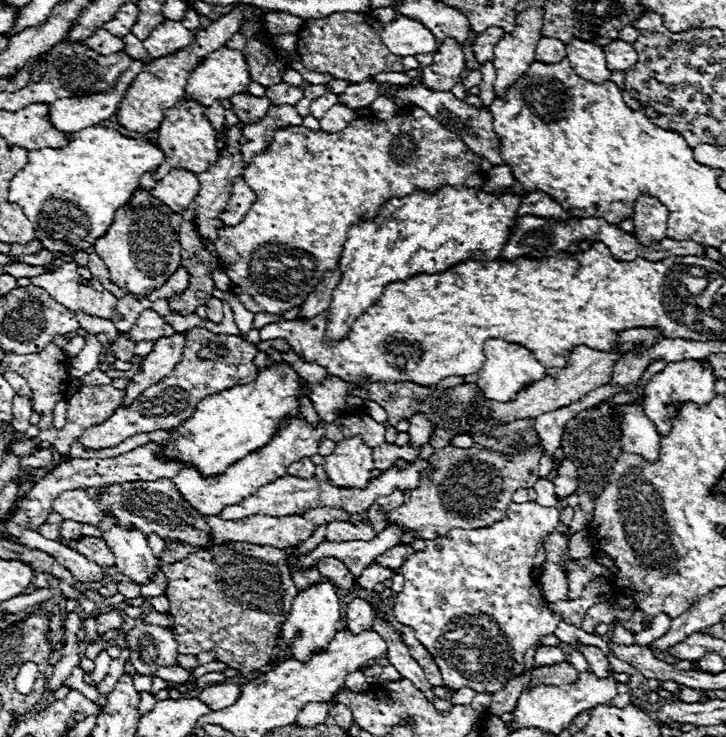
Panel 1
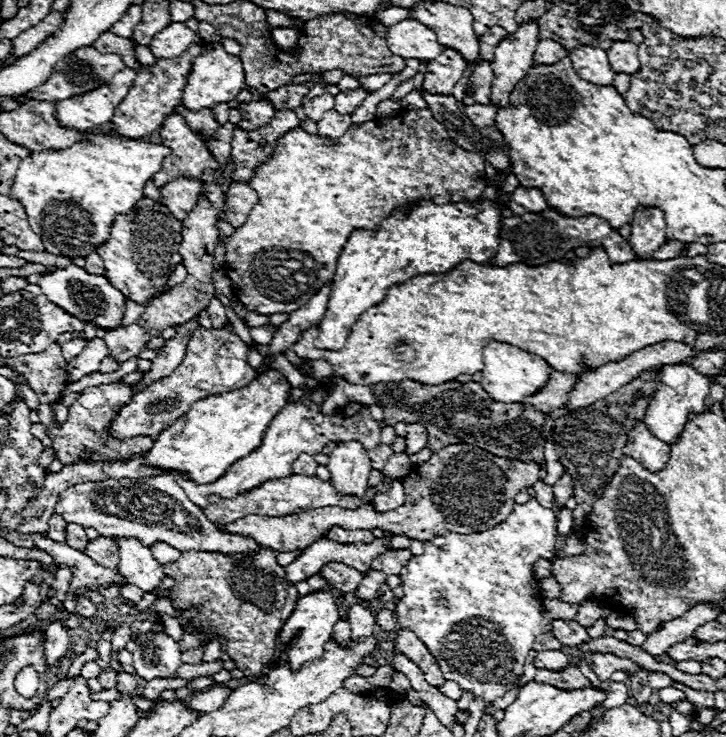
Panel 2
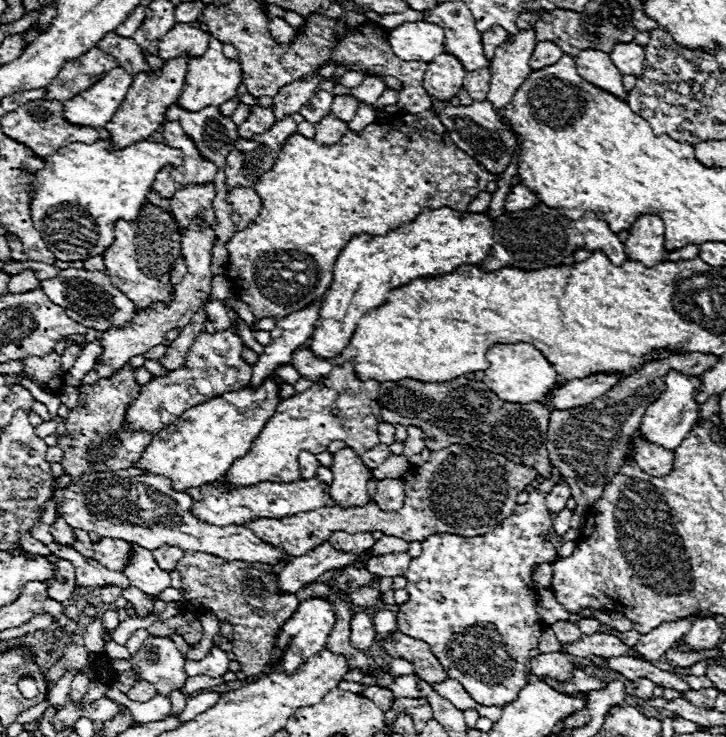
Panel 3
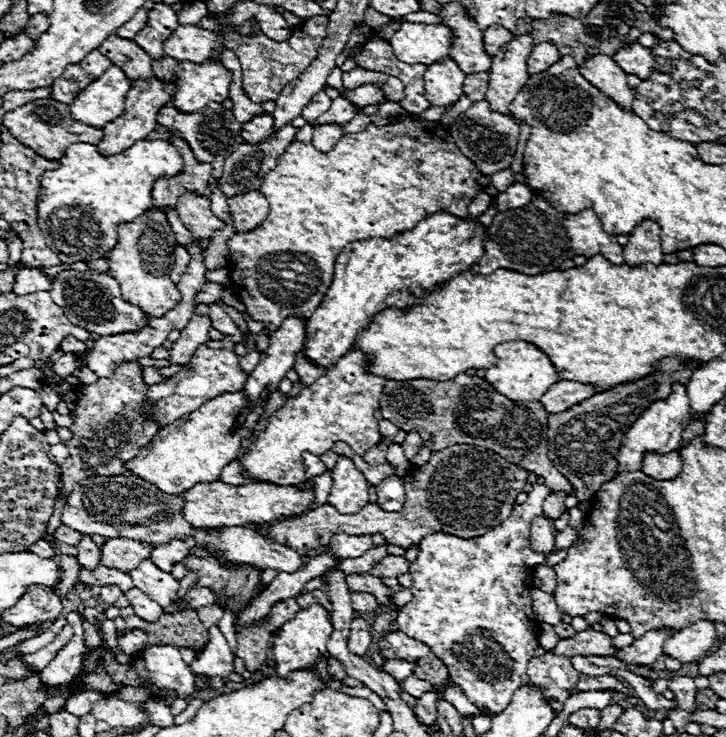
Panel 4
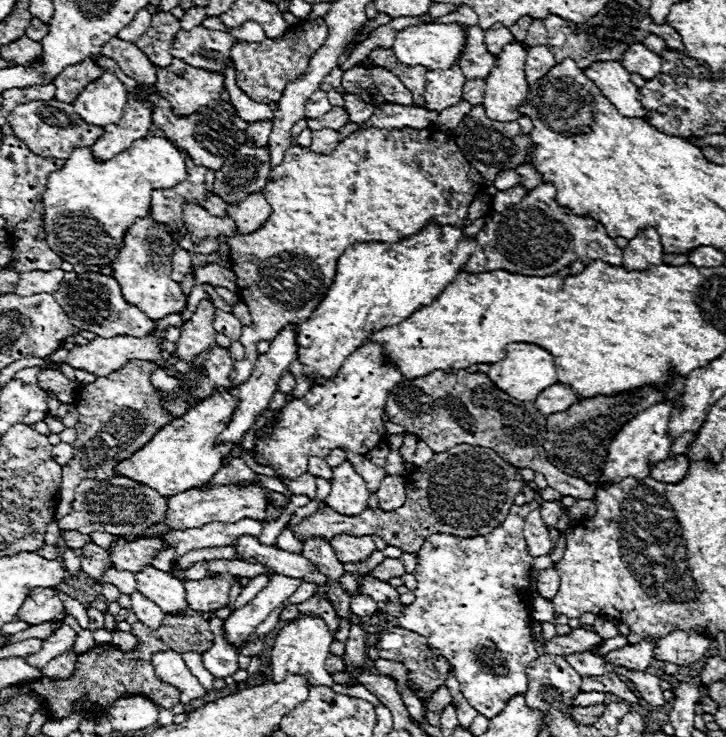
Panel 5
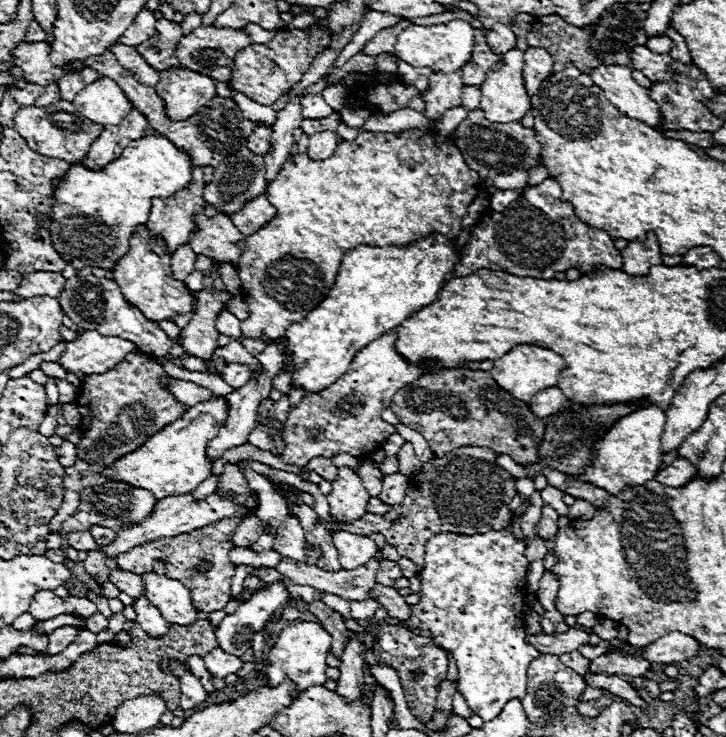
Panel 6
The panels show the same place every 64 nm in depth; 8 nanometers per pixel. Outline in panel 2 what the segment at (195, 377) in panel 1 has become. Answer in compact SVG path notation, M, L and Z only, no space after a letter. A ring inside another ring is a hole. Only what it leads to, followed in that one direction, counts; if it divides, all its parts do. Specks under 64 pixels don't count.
M196 328L190 338L186 356L170 376L152 382L144 390L140 390L130 404L120 408L118 416L108 426L106 434L112 438L132 438L132 436L158 436L162 430L172 426L180 416L188 412L188 408L214 394L222 394L228 390L236 390L248 386L256 378L256 368L248 364L250 346L242 342L234 332L226 328ZM238 360L238 362L236 362ZM236 362L236 366L234 366Z

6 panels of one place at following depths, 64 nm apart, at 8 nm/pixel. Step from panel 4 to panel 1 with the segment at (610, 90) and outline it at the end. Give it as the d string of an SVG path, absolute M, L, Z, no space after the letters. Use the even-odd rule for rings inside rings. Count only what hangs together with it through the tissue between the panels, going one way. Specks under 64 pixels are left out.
M572 40L572 44L566 46L566 58L580 78L598 84L610 80L610 70L606 68L606 58L600 46L588 44L584 40Z

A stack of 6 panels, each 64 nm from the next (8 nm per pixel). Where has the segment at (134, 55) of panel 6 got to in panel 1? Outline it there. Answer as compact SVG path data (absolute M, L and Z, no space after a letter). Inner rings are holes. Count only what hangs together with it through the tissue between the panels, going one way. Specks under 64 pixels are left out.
M98 28L88 40L84 40L84 44L86 44L88 48L92 48L92 50L104 54L104 56L106 56L106 54L114 54L114 52L124 50L122 40L116 38L116 36L112 36L112 34L106 32L104 28Z

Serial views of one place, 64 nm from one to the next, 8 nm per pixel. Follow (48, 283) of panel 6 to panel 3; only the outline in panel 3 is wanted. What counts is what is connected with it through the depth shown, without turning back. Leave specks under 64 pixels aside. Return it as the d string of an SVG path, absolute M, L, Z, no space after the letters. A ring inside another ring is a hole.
M32 270L10 276L10 284L8 284L8 292L28 292L32 288L38 288L40 280L36 280L36 274Z

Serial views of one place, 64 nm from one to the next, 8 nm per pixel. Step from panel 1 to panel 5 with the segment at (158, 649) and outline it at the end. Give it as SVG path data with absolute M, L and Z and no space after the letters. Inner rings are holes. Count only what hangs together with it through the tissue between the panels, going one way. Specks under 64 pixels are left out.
M172 650L156 652L156 656L152 656L152 666L156 668L156 676L160 676L160 680L180 690L182 704L188 704L190 700L196 700L206 694L206 690L192 676L192 672L188 670L188 666L184 664L178 652L172 652Z

